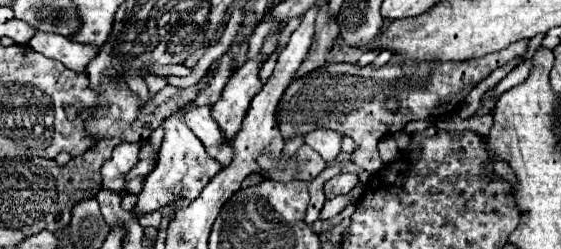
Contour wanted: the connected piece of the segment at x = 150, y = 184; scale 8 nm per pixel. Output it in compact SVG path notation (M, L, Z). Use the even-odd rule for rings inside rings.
M173 113L169 119L165 119L165 137L163 137L163 145L159 151L157 167L145 179L143 191L139 193L139 201L131 213L135 217L139 217L145 213L163 209L167 205L171 205L175 209L183 209L201 193L201 189L207 185L207 181L211 181L221 169L223 169L223 165L217 159L207 155L203 143L181 121L181 113Z

